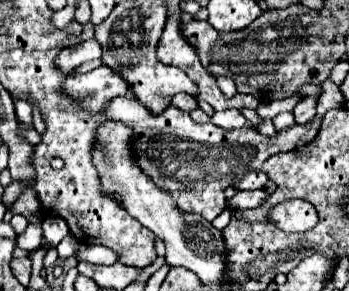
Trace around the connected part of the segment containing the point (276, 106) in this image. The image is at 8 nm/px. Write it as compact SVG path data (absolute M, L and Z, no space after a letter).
M291 96L285 100L273 100L273 102L259 102L257 106L257 114L263 120L271 120L273 116L277 116L283 110L293 110L293 106L299 102L299 96Z

